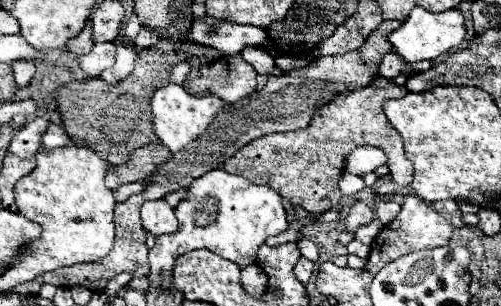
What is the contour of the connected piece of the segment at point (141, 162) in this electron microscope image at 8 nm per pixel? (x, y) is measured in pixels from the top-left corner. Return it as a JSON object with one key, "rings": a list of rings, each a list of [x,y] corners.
{"rings":[[[154,142],[154,144],[143,145],[142,148],[136,148],[130,154],[130,160],[114,166],[108,176],[106,176],[106,186],[110,190],[122,186],[122,184],[130,184],[130,182],[138,182],[138,180],[146,180],[154,168],[158,168],[160,164],[164,164],[170,158],[168,148],[162,148],[162,144]]]}

